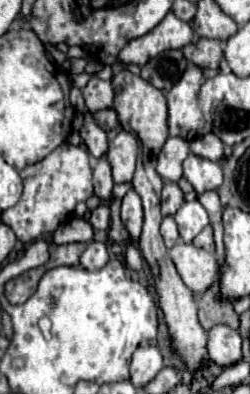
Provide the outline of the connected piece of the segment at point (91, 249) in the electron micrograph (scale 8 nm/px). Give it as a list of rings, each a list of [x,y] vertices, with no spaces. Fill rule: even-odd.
[[[90,242],[80,256],[80,266],[86,270],[98,270],[108,262],[108,248],[104,242]]]

